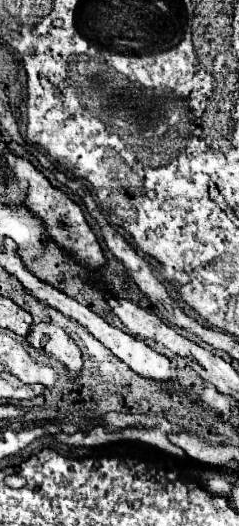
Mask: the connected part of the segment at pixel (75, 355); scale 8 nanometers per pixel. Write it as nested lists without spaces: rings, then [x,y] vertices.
[[[46,321],[32,323],[26,341],[32,347],[42,349],[46,355],[52,355],[58,361],[62,361],[72,377],[76,377],[80,373],[80,369],[82,369],[80,347],[74,343],[74,339],[62,327],[46,323]]]

